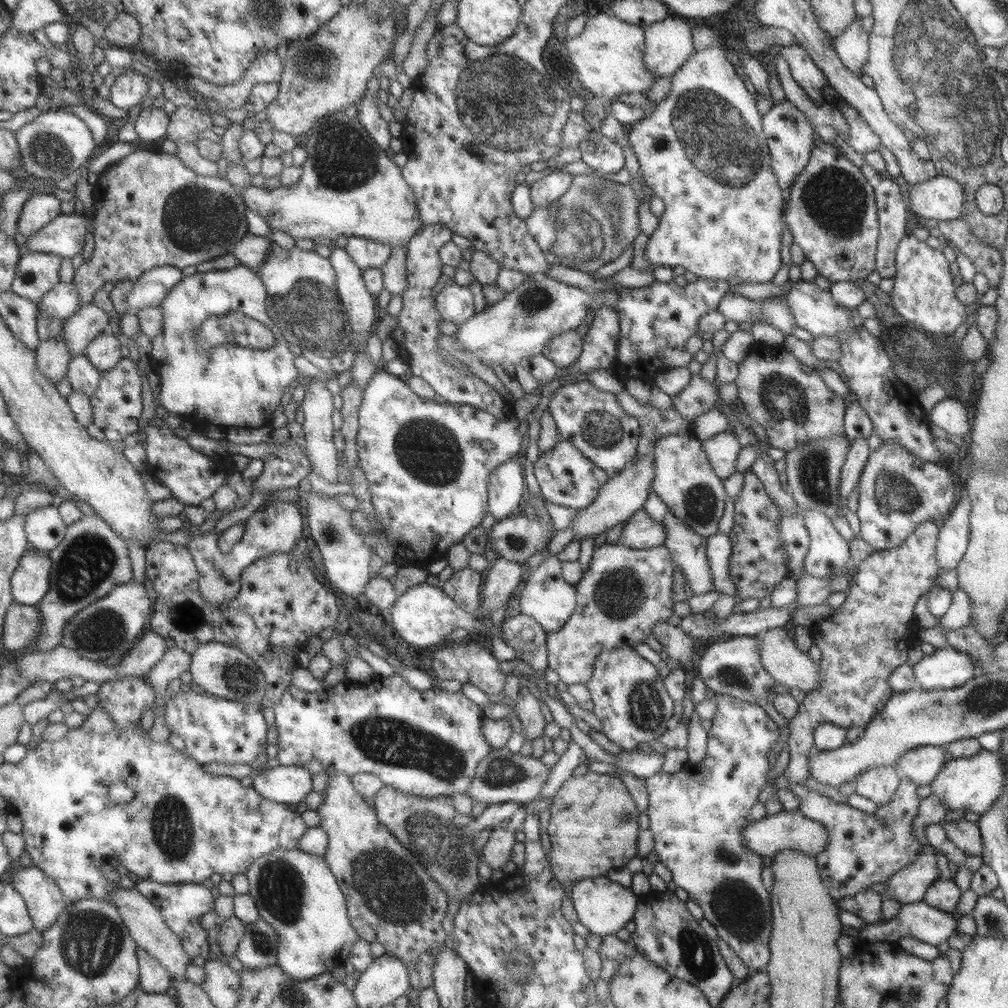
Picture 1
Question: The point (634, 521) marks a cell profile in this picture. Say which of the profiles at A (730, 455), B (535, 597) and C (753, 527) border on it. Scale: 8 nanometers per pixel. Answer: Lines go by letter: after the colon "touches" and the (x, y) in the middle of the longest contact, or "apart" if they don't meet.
A: apart
B: apart
C: apart

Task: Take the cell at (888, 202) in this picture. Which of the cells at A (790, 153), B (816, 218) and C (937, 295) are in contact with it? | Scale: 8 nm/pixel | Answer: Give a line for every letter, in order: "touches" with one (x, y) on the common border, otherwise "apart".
A: apart
B: touches (877, 228)
C: touches (894, 256)

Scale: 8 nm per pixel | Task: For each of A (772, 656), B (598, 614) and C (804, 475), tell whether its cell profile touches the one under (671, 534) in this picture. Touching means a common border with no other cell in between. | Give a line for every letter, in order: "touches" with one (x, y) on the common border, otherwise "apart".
A: apart
B: touches (669, 554)
C: apart

